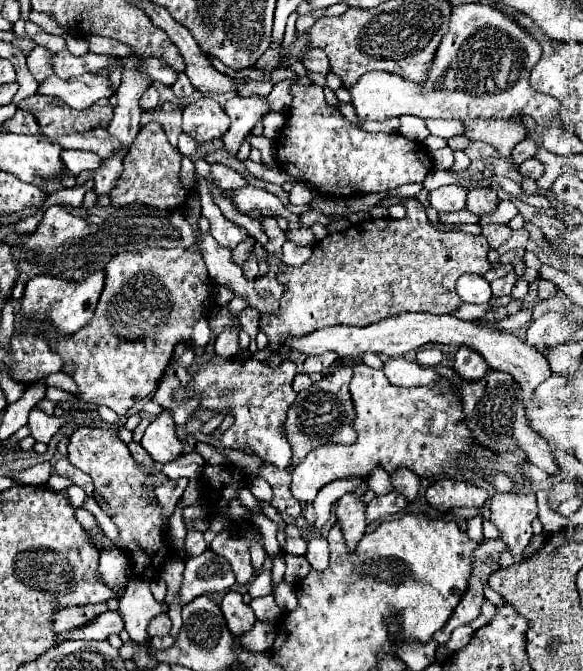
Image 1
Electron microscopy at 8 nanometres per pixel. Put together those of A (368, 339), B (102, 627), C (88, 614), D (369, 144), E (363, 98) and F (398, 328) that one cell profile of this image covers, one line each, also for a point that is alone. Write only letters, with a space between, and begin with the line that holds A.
A F
B
C
D
E

